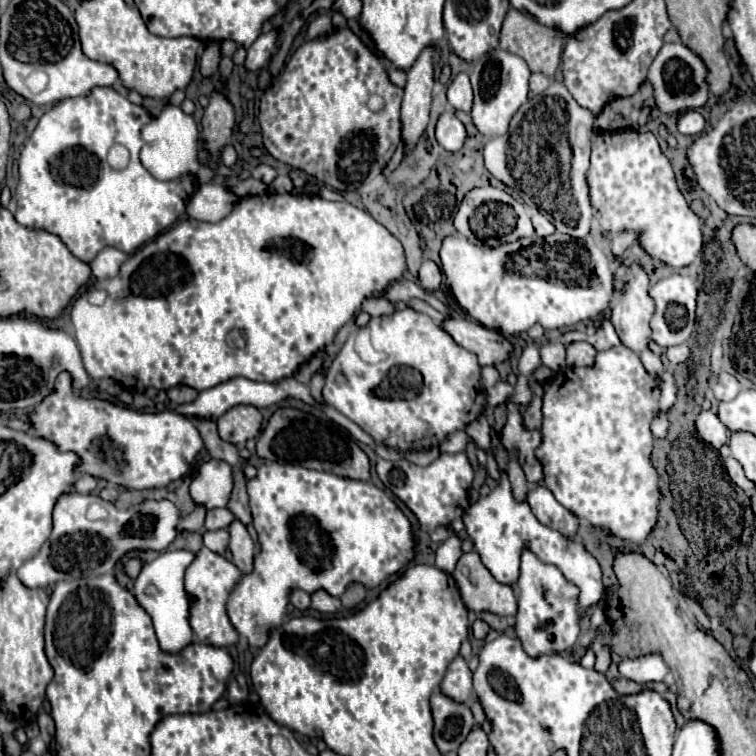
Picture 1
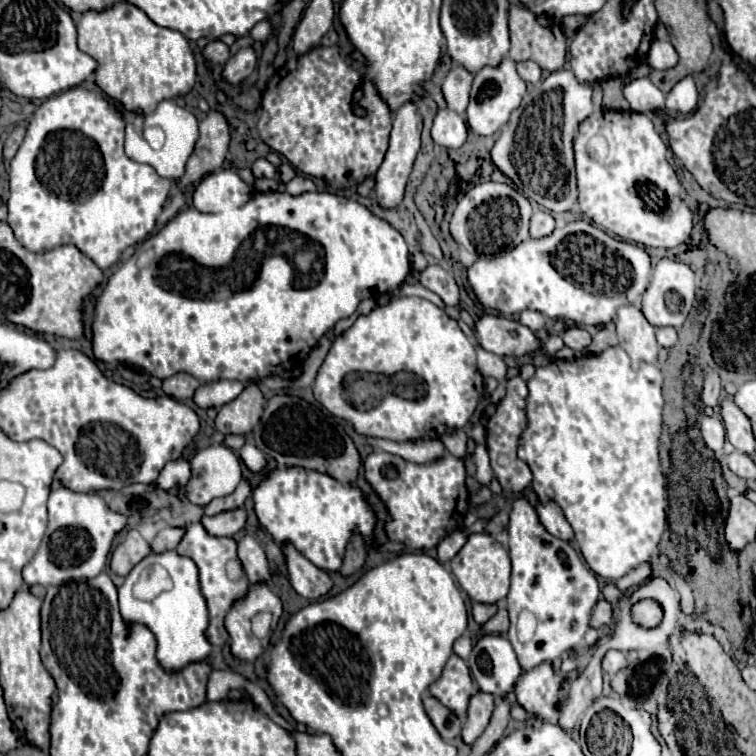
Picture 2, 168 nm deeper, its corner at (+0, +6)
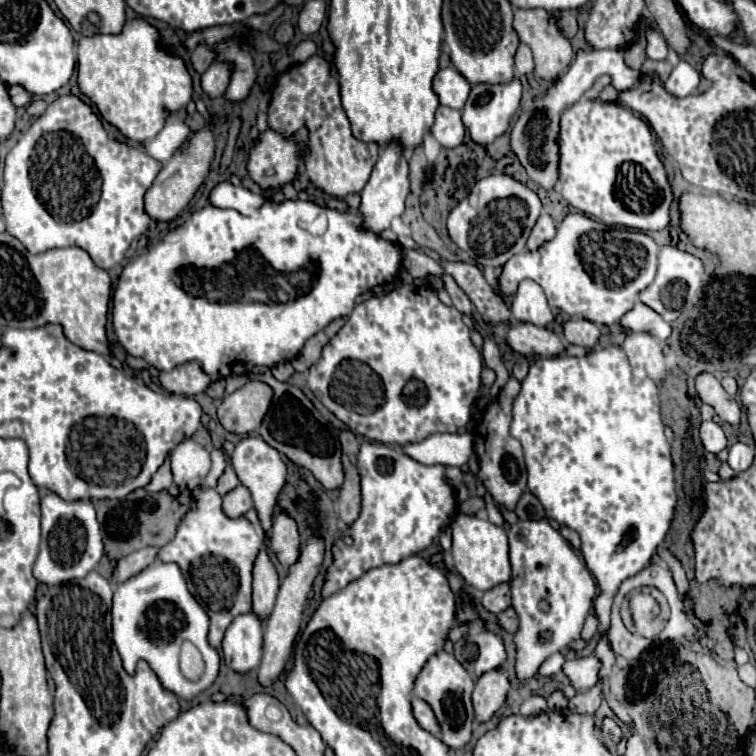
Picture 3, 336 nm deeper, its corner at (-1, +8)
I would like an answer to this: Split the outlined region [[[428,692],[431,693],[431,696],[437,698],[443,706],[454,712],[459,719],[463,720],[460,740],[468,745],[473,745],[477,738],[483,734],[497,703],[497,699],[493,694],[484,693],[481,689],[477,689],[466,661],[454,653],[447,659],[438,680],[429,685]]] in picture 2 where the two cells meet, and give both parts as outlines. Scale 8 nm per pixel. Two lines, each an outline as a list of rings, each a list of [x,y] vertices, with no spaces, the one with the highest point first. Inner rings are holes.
[[[453,653],[441,676],[431,683],[428,692],[462,720],[466,719],[471,696],[477,690],[465,660]]]
[[[477,689],[470,698],[466,719],[463,720],[460,740],[473,745],[487,728],[497,699],[493,694]]]

